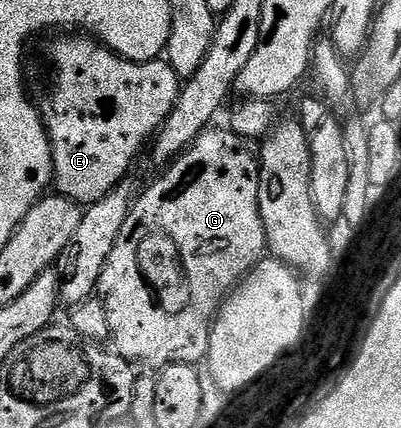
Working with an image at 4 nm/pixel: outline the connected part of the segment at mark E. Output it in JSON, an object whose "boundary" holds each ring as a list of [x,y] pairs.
{"boundary":[[[69,31],[64,35],[53,35],[50,41],[45,41],[37,50],[32,50],[31,56],[27,61],[27,77],[31,82],[31,97],[41,116],[45,119],[45,130],[49,133],[49,142],[53,148],[53,179],[52,184],[57,185],[56,192],[62,197],[70,197],[82,207],[95,204],[99,199],[106,197],[118,183],[126,180],[130,176],[129,168],[133,165],[133,160],[141,153],[141,148],[148,146],[154,140],[155,134],[171,115],[175,103],[181,94],[182,78],[178,77],[177,72],[169,66],[168,60],[158,59],[155,61],[129,61],[125,57],[112,53],[100,41],[88,36],[78,35],[76,32]]]}

